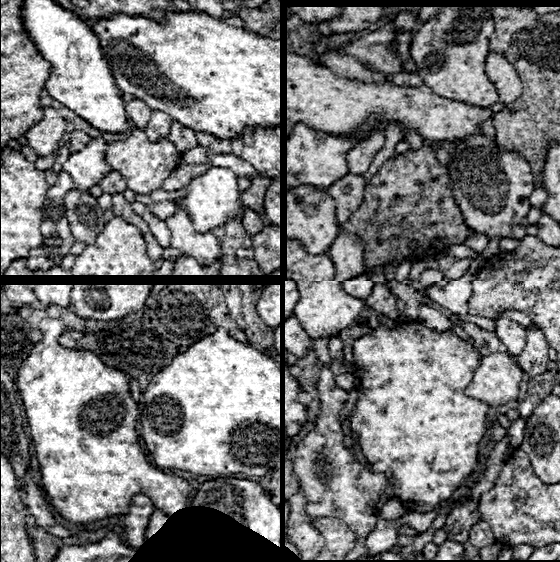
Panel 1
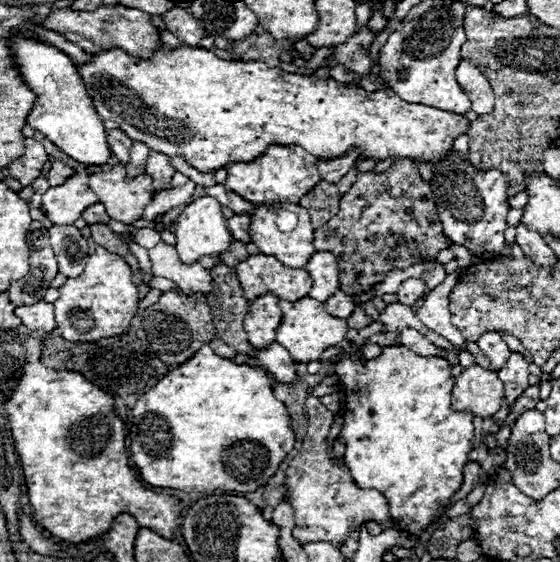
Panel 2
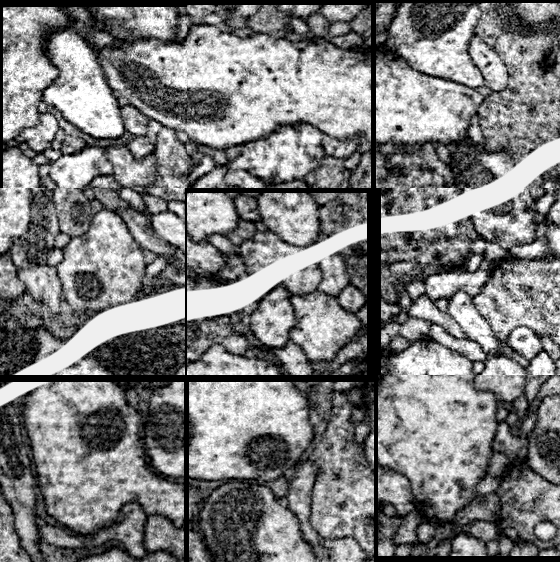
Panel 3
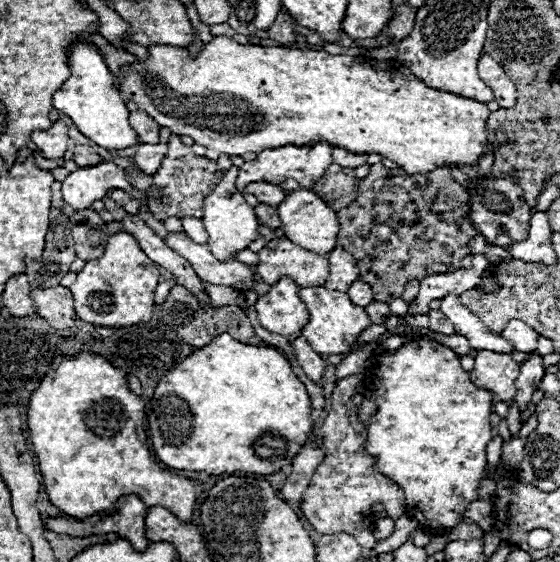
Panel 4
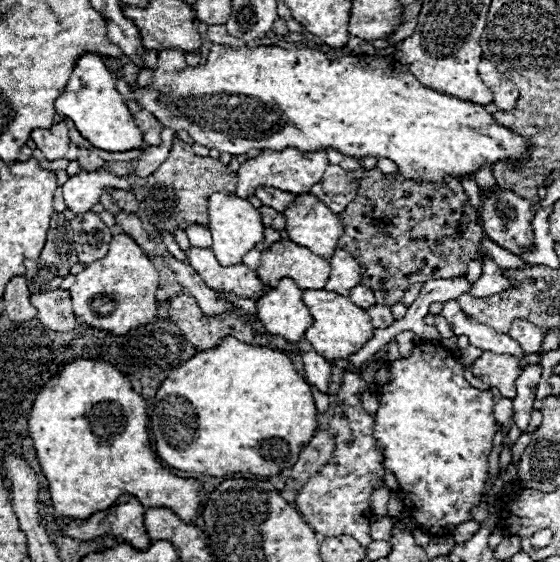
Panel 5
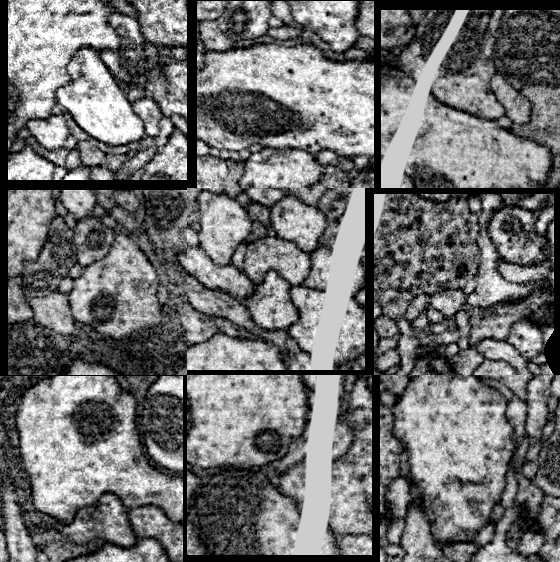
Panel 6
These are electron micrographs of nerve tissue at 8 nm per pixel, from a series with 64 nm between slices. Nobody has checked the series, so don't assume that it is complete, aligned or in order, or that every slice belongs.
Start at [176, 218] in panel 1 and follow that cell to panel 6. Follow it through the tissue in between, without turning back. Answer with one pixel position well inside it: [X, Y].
[224, 278]

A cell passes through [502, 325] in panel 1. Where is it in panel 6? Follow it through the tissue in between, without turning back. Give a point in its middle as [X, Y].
[525, 335]

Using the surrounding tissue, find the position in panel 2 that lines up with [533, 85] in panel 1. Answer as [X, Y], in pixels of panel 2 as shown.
[506, 91]

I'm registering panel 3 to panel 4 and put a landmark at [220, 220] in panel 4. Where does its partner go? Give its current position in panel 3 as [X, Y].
[204, 213]

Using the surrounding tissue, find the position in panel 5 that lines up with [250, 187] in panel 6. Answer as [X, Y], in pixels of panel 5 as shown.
[248, 189]

